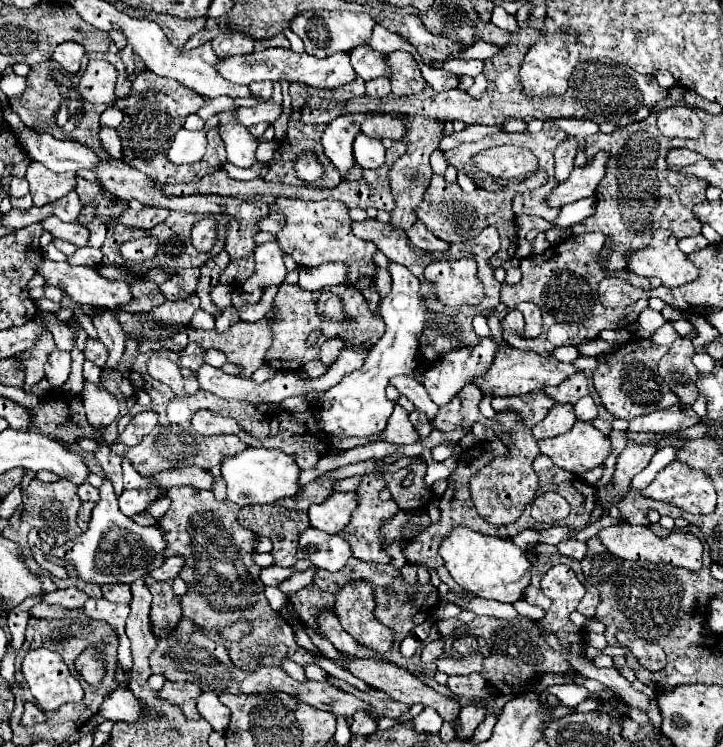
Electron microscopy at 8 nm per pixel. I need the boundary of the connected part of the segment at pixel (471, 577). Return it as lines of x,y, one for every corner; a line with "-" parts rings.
465,525
451,531
451,535
441,543
439,555
443,557
453,581
465,591
483,599
515,603
523,597
527,585
531,583
531,563
523,549
515,547
509,539
487,537
467,529

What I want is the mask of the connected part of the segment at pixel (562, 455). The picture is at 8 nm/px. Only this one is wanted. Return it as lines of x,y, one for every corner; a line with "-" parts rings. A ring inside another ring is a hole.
577,421
571,433
539,441
539,449
543,455
551,457
555,465
575,475
583,475
607,459
611,453
611,441
591,423

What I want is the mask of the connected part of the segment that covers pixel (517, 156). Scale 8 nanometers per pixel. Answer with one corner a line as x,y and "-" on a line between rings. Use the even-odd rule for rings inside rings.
513,145
491,147
479,153
473,163
477,171
485,171
495,179
505,181
527,177
527,173
533,173
537,169
537,157
529,149
519,149

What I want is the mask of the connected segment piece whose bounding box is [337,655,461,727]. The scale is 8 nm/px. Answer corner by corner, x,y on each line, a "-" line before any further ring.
341,655
341,659
337,661
337,665
347,667
347,669
349,669
355,677
359,677
361,681
365,681
365,683
377,687
379,691
389,693
389,697
395,699
395,701
401,701
401,703
405,703
405,705
409,705
409,707
415,705
415,703
419,703
419,705
423,705
423,707
433,707
447,723
451,723
451,725
455,725
455,727
459,725
459,711
461,711
459,701
447,699
445,695
437,693
435,689
427,689
427,685
423,685
415,675
411,675
411,673
409,673
407,669
403,669
403,667
397,667
397,665
393,665
393,663
385,663
385,661
351,659
351,657
345,657
345,655

